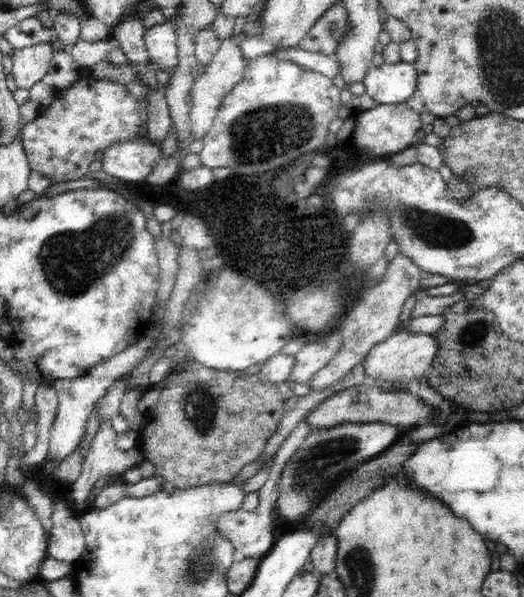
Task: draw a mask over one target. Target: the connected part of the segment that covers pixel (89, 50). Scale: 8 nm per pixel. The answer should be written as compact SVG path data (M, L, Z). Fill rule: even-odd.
M114 36L94 42L88 42L82 37L78 37L69 53L82 67L90 67L98 62L108 61L108 54L114 50L120 50L120 43Z

